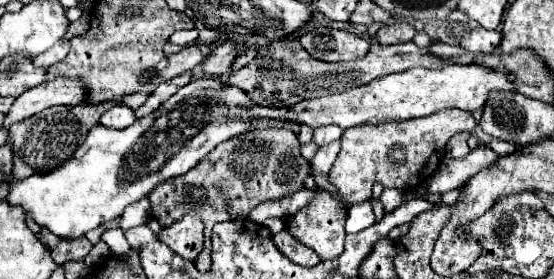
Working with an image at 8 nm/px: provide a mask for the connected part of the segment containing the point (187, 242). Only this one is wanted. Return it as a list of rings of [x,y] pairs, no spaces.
[[[184,216],[160,232],[160,240],[180,256],[194,260],[202,248],[204,224],[198,216]]]

